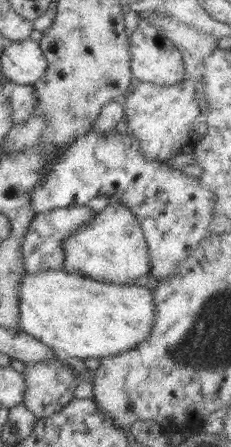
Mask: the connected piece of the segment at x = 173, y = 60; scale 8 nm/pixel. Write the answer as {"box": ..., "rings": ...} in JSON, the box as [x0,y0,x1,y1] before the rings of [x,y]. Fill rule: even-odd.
{"box":[128,19,188,86],"rings":[[[147,19],[139,20],[137,28],[128,38],[131,53],[130,67],[133,78],[141,82],[151,82],[159,86],[169,86],[188,77],[184,67],[182,54],[179,49],[167,38],[166,32],[148,22]]]}

